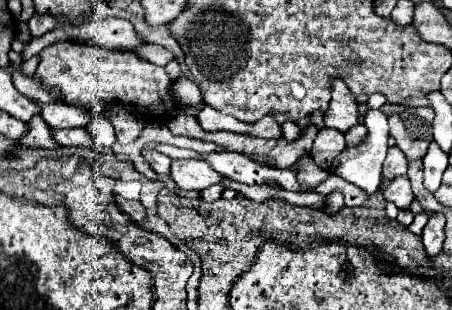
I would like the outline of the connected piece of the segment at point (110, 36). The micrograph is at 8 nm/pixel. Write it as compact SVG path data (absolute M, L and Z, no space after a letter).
M99 17L89 23L73 25L73 23L63 23L57 25L53 31L41 35L41 37L31 39L21 53L22 61L25 62L33 55L39 54L45 47L57 41L81 41L81 43L93 43L105 49L115 49L115 51L133 51L137 45L143 45L133 29L133 25L125 19L117 17Z

